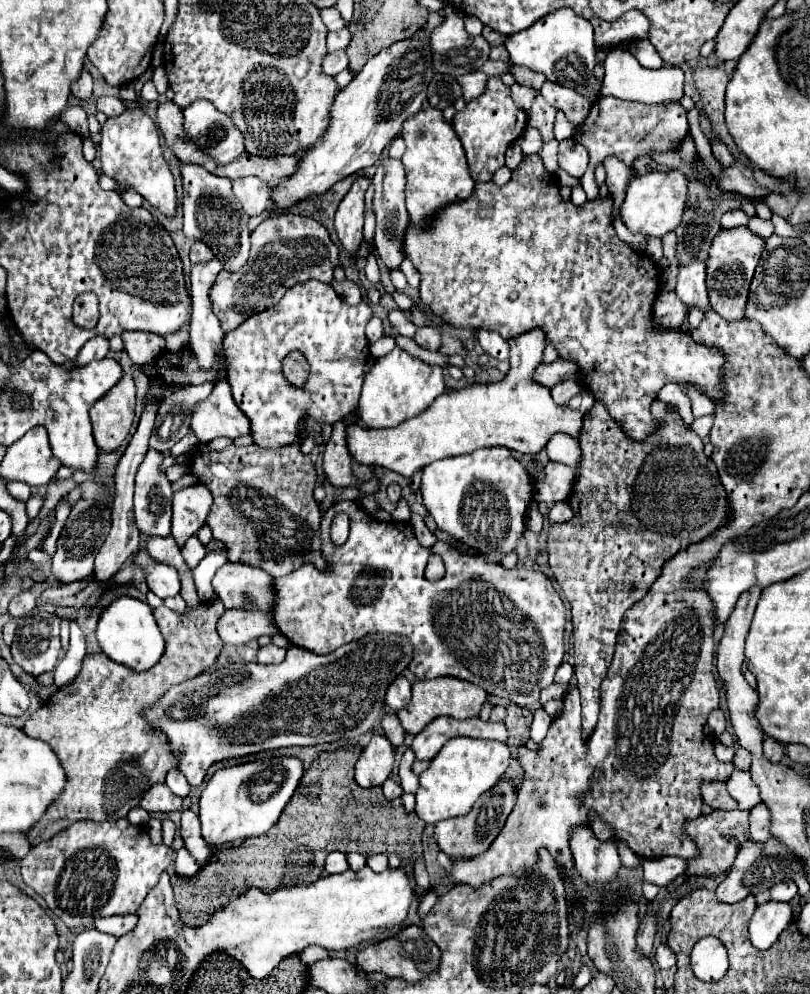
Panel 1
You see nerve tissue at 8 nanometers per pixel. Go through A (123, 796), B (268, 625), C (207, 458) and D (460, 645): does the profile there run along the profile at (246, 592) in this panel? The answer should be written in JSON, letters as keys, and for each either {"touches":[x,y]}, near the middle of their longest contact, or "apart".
{"A":{"touches":[221,600]},"B":{"touches":[249,610]},"C":{"touches":[254,567]},"D":{"touches":[274,595]}}

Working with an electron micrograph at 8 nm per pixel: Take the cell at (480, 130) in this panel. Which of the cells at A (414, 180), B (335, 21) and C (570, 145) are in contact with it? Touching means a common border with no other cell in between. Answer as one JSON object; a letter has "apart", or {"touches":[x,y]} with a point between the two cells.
{"A":{"touches":[464,152]},"B":"apart","C":"apart"}

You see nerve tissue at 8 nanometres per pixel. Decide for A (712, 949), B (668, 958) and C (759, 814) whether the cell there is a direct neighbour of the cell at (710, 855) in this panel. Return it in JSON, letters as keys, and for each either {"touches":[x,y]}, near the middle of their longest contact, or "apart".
{"A":"apart","B":"apart","C":{"touches":[748,827]}}

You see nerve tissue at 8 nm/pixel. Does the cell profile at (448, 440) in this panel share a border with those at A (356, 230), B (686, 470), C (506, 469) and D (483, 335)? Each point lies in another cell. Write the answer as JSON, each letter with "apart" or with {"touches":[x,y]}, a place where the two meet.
{"A":"apart","B":{"touches":[581,426]},"C":{"touches":[470,452]},"D":{"touches":[509,349]}}

